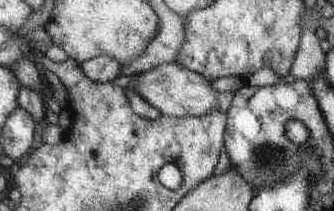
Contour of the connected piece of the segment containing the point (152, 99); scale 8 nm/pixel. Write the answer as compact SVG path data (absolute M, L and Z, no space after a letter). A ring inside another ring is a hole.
M177 62L160 64L152 70L137 74L134 80L134 90L144 96L162 115L172 117L197 117L211 113L218 105L218 92L212 88L212 81L202 74L191 71L188 67L180 66Z

